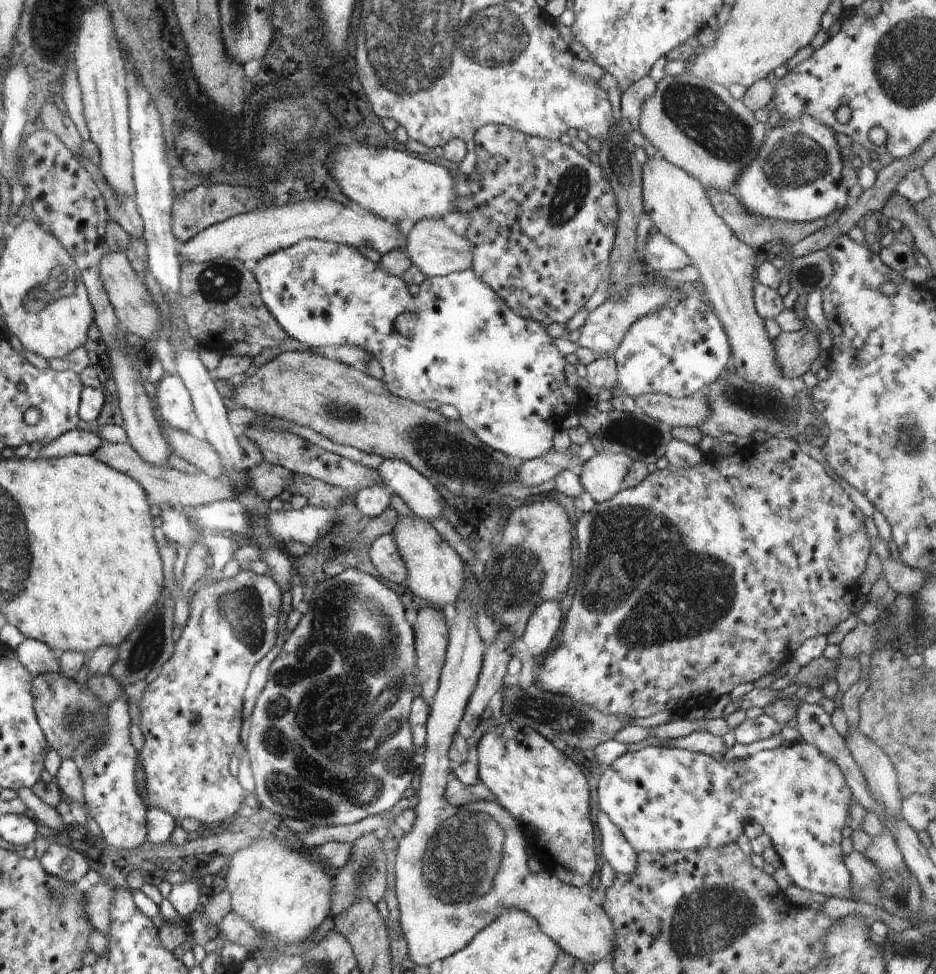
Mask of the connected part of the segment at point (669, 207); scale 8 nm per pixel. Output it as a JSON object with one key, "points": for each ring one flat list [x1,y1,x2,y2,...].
{"points":[[656,155,641,165,641,175,643,180,643,212,651,218,654,230,664,233,688,256,691,256,691,264,700,271,700,280,704,284,704,290,712,302,712,309,717,314,731,346,732,354,729,367,733,372,742,375,755,385,776,389,776,381,781,381,783,376,777,365,772,340,768,338,766,333,765,320,758,316,753,293,755,280,752,278,754,278,757,266,762,260,760,253,736,238,730,227,716,214,711,200,706,194,706,188,678,165,674,166,664,157]]}

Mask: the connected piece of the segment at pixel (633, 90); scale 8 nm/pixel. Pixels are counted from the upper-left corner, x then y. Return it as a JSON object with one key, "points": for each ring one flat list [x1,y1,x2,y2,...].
{"points":[[650,75,633,82,620,96,621,113,624,122,627,122,631,130,639,130,639,116,643,102,657,89,655,82]]}

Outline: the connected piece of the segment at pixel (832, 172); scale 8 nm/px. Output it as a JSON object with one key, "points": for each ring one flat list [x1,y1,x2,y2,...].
{"points":[[802,113,800,117,781,121,776,127,768,127,766,138,762,141,753,161,742,168,734,186,734,193,744,207,744,211,763,219,809,223,842,210,848,200,848,188,842,180,842,159,836,133,823,122]]}

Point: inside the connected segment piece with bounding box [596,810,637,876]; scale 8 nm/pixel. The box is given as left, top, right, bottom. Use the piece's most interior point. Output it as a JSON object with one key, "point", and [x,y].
{"point":[616,850]}

